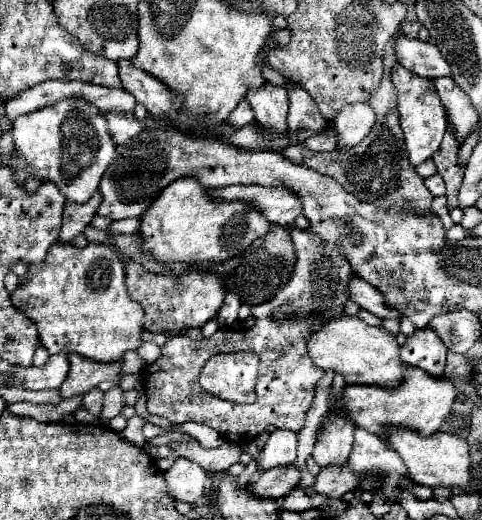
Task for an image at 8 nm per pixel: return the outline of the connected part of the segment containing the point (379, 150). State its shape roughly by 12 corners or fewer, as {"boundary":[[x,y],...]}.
{"boundary":[[386,43],[368,101],[377,121],[352,151],[282,151],[378,207],[432,213],[432,195],[406,157]]}

